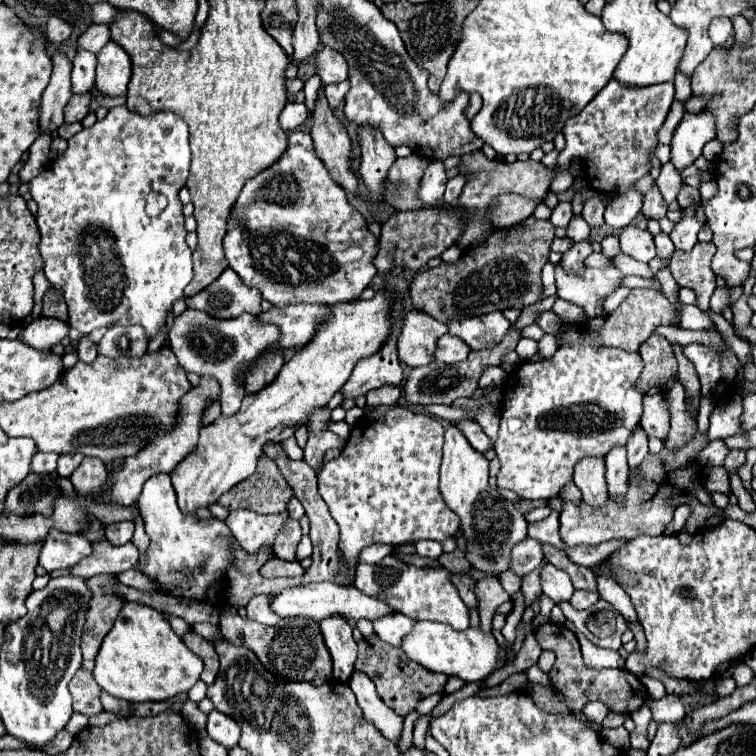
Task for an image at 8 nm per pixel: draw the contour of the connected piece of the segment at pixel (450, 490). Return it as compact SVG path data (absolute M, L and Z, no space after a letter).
M448 424L444 432L440 492L446 506L460 518L460 530L466 538L466 560L472 564L472 568L486 574L500 574L508 570L510 552L526 538L528 522L512 502L504 500L488 484L488 460L476 452L452 424Z

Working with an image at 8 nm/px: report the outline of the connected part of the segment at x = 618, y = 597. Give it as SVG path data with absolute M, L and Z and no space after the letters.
M600 572L596 576L598 576L596 582L598 582L598 594L600 594L600 598L610 602L628 622L638 622L636 610L634 610L630 598L628 598L628 594L616 582L616 578L610 572Z

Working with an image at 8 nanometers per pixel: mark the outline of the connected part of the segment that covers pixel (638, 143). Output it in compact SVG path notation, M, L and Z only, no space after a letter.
M610 80L604 90L600 90L594 100L576 116L572 116L562 134L566 138L566 148L558 156L558 174L550 190L562 193L574 181L569 172L572 158L580 158L586 166L588 184L606 194L624 194L632 186L650 174L650 156L658 146L656 130L666 120L670 104L674 100L674 82L654 84L646 88L630 88L616 80Z

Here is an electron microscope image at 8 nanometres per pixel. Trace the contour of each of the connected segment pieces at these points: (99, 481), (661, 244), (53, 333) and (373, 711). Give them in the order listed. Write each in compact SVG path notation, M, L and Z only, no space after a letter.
M84 458L84 462L70 476L78 494L90 494L94 490L100 490L100 486L106 482L106 478L108 478L108 470L106 470L104 462L96 460L96 458Z
M662 232L654 238L654 242L656 242L656 248L658 248L658 258L660 260L670 260L670 256L674 254L674 244L672 244L670 236Z
M38 318L32 324L28 324L22 334L20 340L36 350L50 350L54 344L58 344L64 336L68 336L70 326L62 320L56 318Z
M354 672L348 684L358 698L358 706L362 708L364 718L370 720L370 724L374 724L384 738L390 738L390 740L394 740L394 744L400 744L404 720L400 716L396 716L390 708L384 706L384 702L376 694L372 680L368 680L366 674Z

